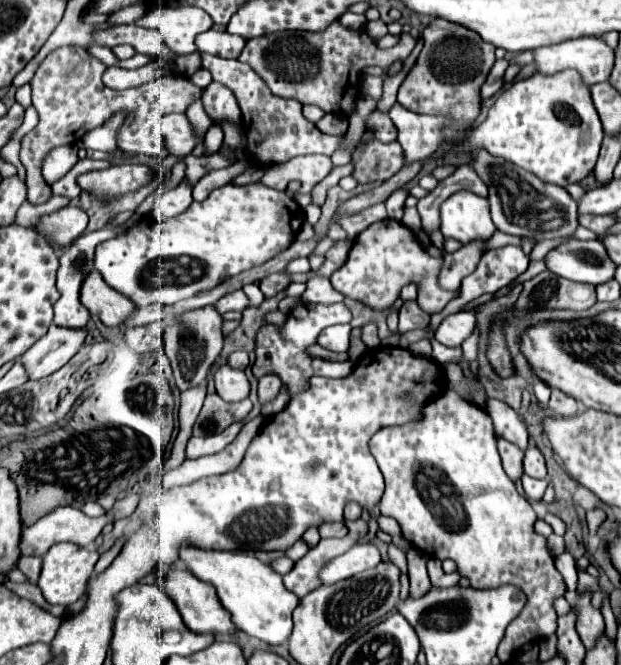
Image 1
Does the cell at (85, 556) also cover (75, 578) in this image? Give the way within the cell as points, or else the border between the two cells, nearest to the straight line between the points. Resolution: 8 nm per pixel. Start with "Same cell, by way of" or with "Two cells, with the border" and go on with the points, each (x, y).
Same cell, by way of (71, 572)

